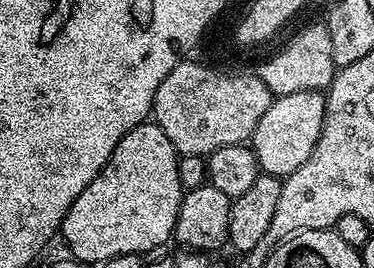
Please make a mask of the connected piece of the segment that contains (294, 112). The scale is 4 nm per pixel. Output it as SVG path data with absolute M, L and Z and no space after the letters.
M298 91L294 95L276 97L272 105L258 119L258 127L254 127L250 144L260 164L261 174L281 179L289 177L306 159L310 159L310 151L318 143L318 135L324 122L325 94L320 91Z

